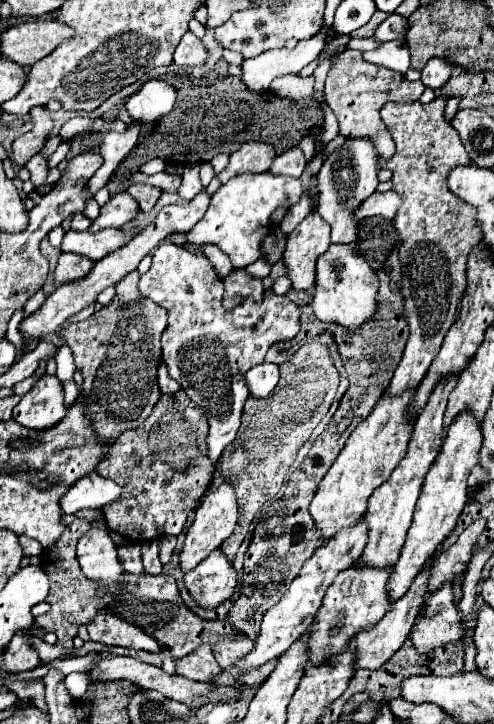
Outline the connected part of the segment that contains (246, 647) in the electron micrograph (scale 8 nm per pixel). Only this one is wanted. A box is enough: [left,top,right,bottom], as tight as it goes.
[214,633,254,669]

